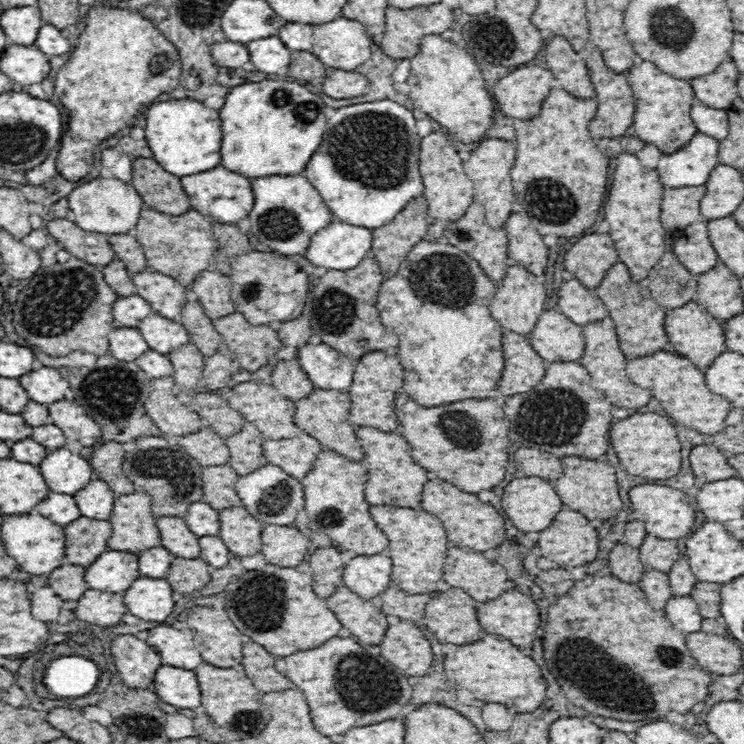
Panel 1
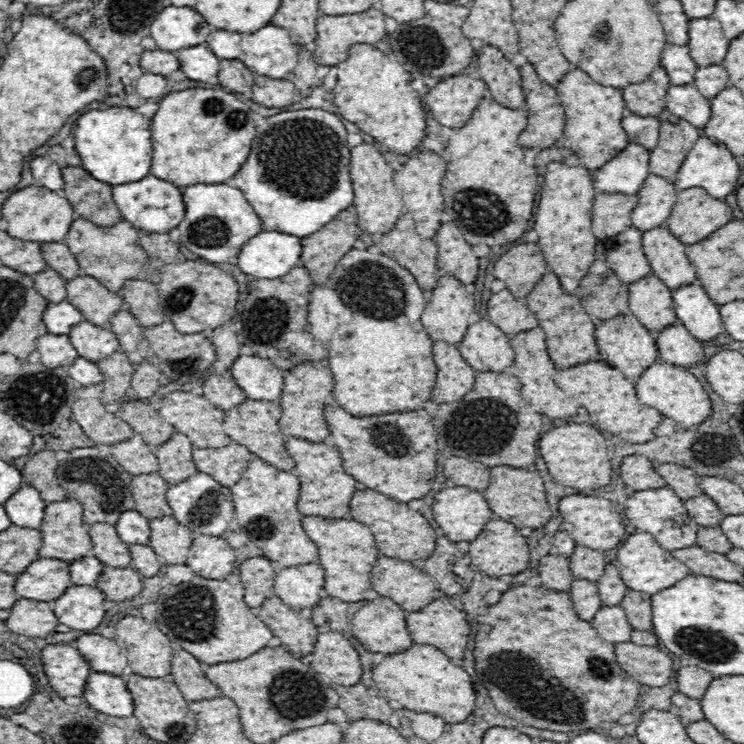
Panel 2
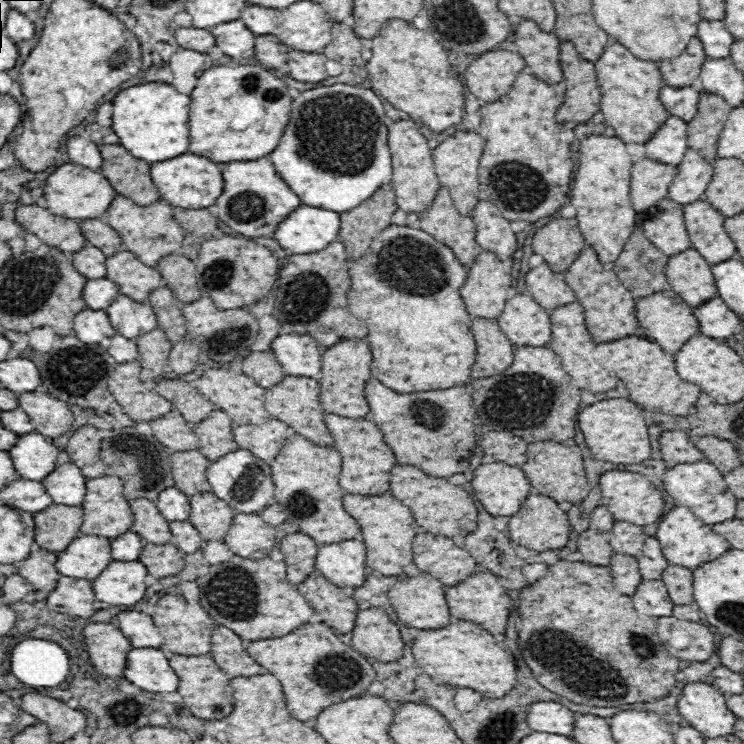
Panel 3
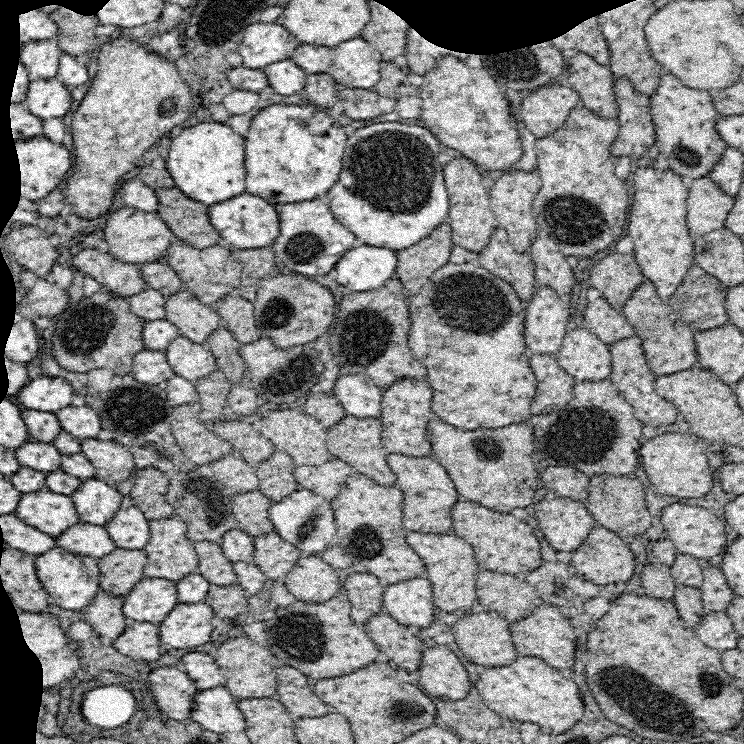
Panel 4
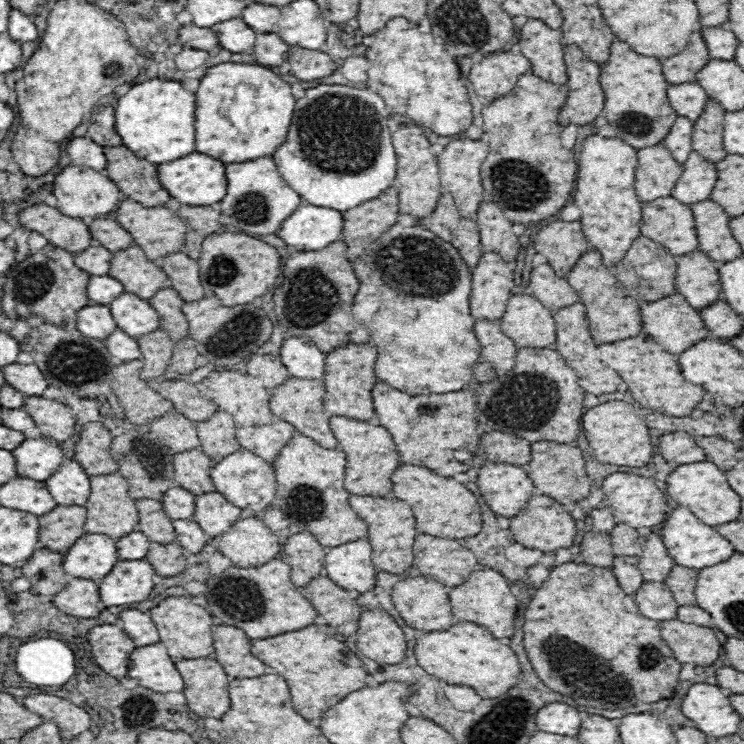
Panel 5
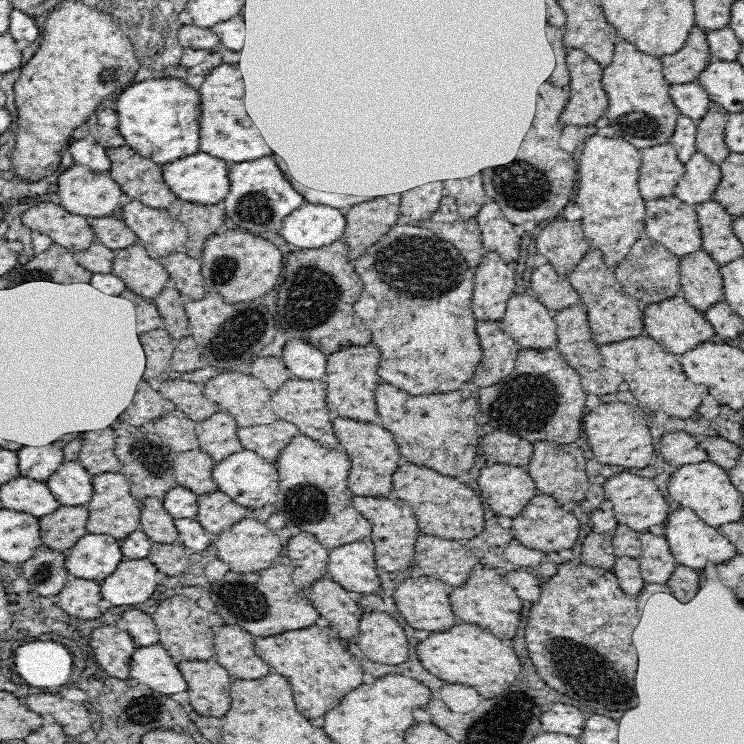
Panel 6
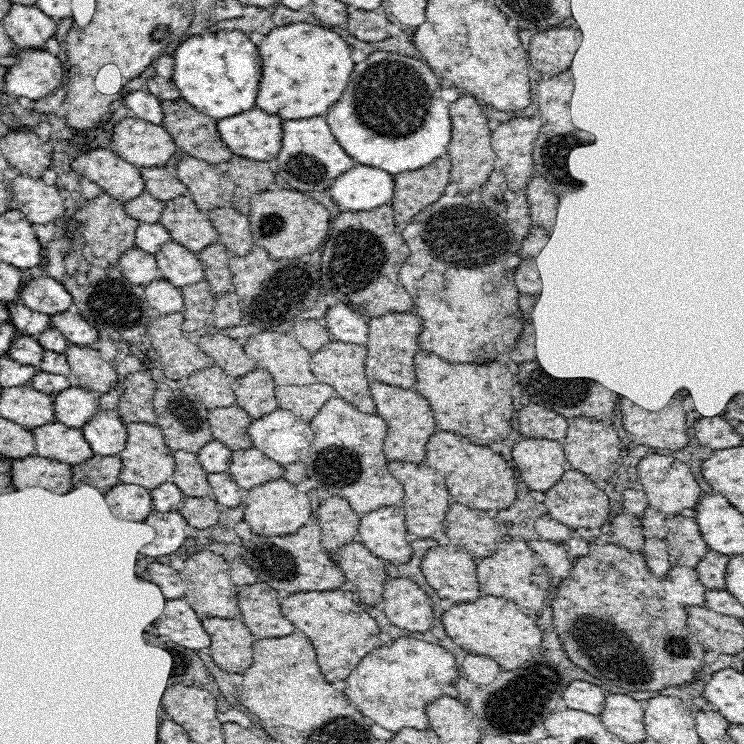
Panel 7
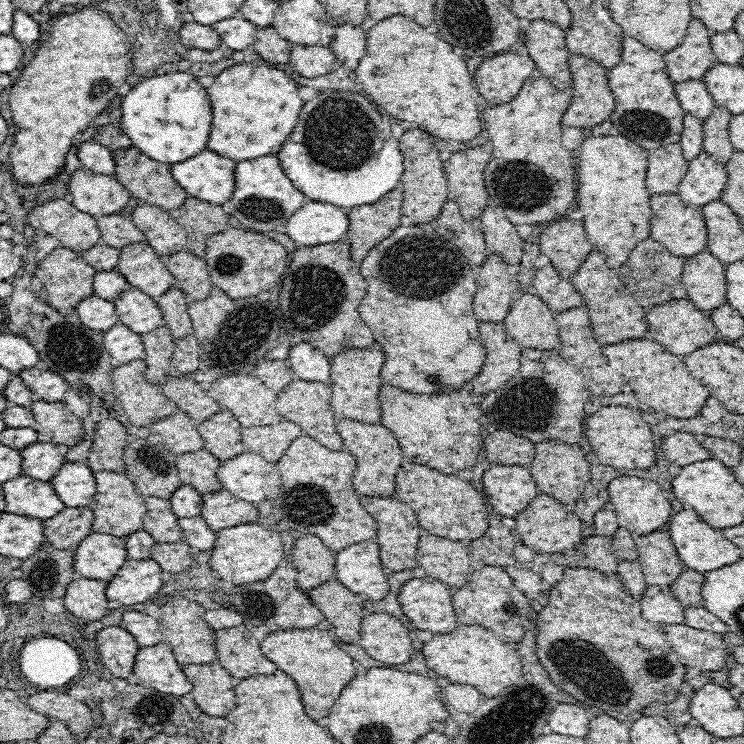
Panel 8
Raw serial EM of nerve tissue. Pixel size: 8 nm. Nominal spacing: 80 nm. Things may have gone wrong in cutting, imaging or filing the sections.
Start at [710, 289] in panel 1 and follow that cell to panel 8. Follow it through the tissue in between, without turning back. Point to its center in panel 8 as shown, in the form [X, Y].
[704, 278]

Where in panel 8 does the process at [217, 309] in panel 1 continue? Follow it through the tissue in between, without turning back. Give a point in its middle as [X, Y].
[190, 274]

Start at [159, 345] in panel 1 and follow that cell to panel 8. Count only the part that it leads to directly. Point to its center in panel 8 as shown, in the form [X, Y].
[135, 309]

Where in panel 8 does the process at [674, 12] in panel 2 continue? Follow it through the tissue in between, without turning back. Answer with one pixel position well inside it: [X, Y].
[719, 9]

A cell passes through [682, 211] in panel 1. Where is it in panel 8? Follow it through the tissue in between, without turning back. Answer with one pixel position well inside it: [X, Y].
[668, 167]

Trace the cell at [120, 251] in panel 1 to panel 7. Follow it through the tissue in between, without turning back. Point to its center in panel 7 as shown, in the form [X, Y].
[162, 186]

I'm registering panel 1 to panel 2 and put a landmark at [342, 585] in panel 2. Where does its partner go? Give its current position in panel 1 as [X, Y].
[414, 576]

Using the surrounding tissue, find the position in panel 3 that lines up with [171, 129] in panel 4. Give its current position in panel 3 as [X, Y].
[118, 86]

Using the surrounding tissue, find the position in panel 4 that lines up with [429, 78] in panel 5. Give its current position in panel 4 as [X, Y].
[481, 114]

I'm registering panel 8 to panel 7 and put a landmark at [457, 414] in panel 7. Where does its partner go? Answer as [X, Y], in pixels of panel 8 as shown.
[423, 445]

